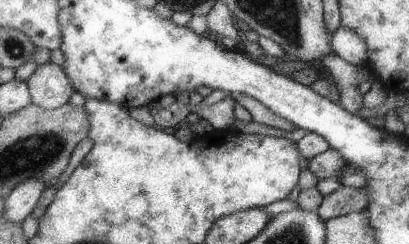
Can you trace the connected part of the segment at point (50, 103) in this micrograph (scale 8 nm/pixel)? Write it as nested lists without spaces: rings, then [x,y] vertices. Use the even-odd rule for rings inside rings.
[[[52,62],[38,65],[27,80],[27,84],[32,103],[41,106],[44,110],[54,110],[64,106],[75,91],[64,69]]]

